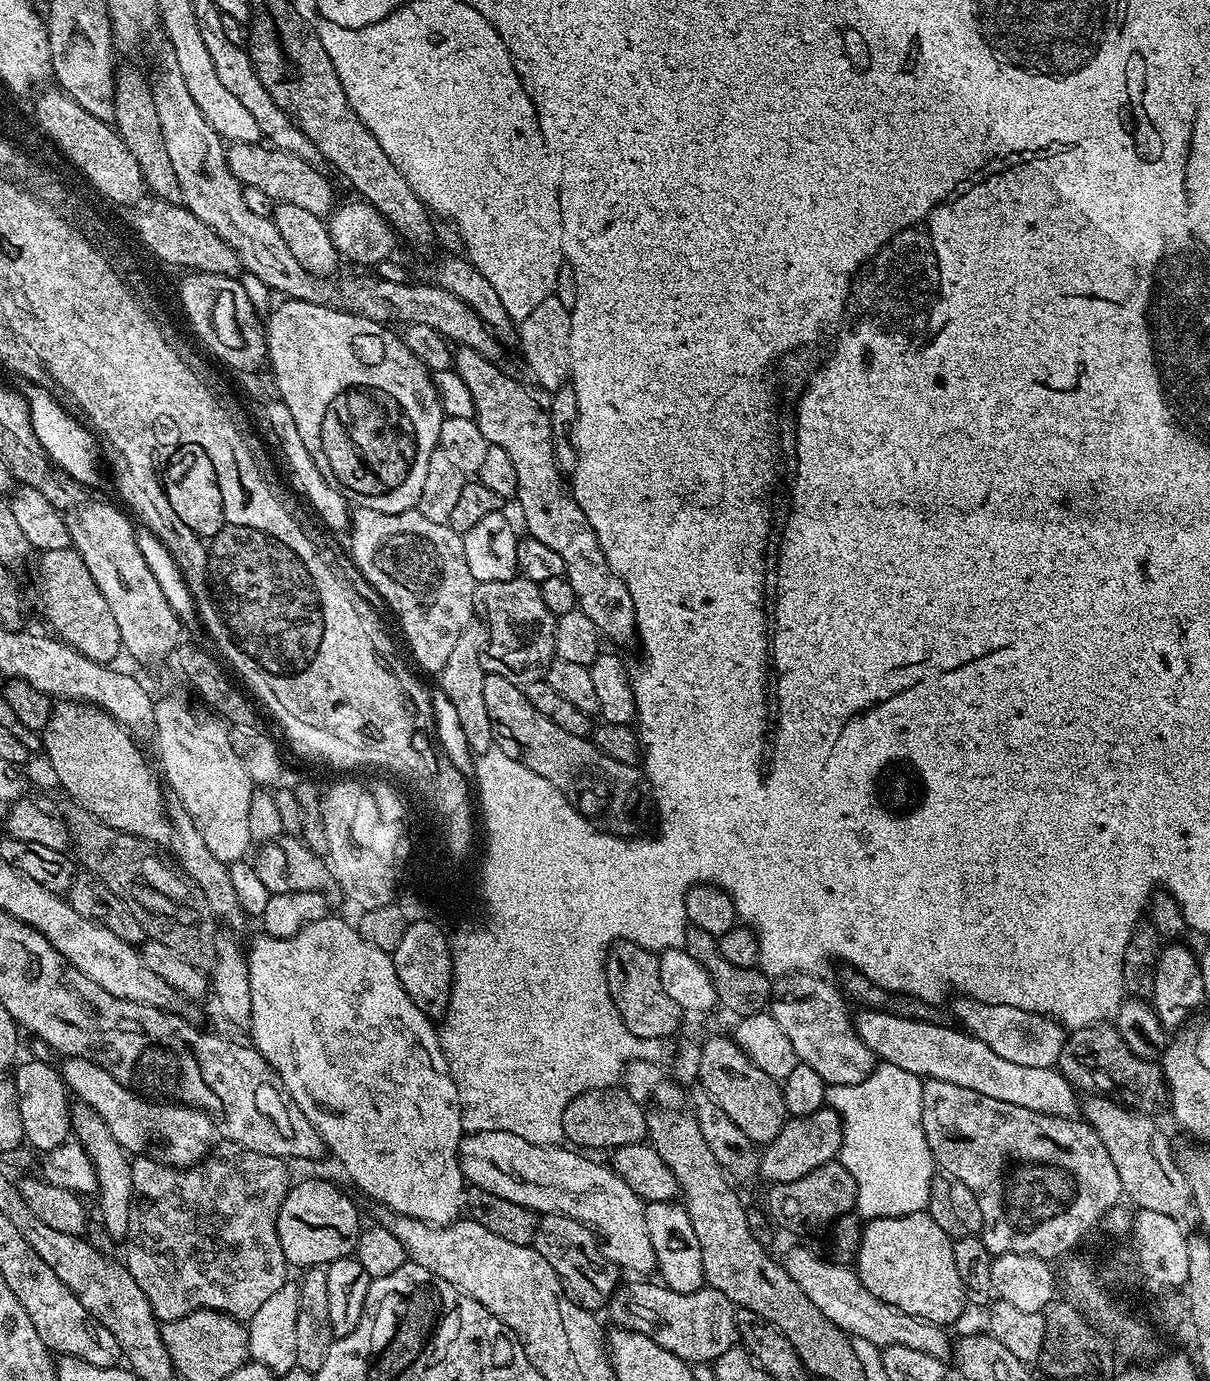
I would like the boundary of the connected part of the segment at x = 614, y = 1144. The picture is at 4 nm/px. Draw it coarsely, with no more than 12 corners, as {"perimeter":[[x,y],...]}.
{"perimeter":[[623,1087],[583,1092],[562,1114],[577,1149],[641,1143],[648,1117]]}

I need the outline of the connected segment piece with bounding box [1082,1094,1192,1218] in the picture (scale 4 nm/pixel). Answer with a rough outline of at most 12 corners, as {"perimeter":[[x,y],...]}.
{"perimeter":[[1092,1094],[1082,1116],[1137,1209],[1177,1218],[1192,1191],[1153,1117]]}

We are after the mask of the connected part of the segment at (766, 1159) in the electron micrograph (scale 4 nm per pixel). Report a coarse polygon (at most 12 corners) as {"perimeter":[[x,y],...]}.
{"perimeter":[[825,1106],[785,1121],[760,1176],[785,1184],[831,1163],[844,1137]]}

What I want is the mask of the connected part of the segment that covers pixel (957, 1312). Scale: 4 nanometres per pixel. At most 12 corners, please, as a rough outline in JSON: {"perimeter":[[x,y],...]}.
{"perimeter":[[927,1211],[864,1224],[874,1298],[949,1326],[966,1309],[953,1237]]}

